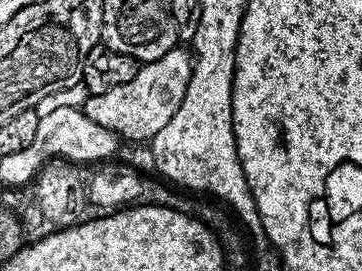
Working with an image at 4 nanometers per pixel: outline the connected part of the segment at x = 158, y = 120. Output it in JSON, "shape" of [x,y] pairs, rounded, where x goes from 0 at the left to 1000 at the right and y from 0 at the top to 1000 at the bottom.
{"shape":[[[486,181],[456,196],[456,210],[434,225],[392,236],[378,284],[367,284],[356,314],[323,314],[323,328],[240,351],[227,369],[224,406],[246,432],[246,446],[268,446],[268,461],[326,498],[331,517],[365,513],[373,528],[392,513],[395,524],[412,520],[434,491],[445,491],[445,476],[467,461],[478,417],[489,417],[517,339],[530,229],[525,185]]]}

